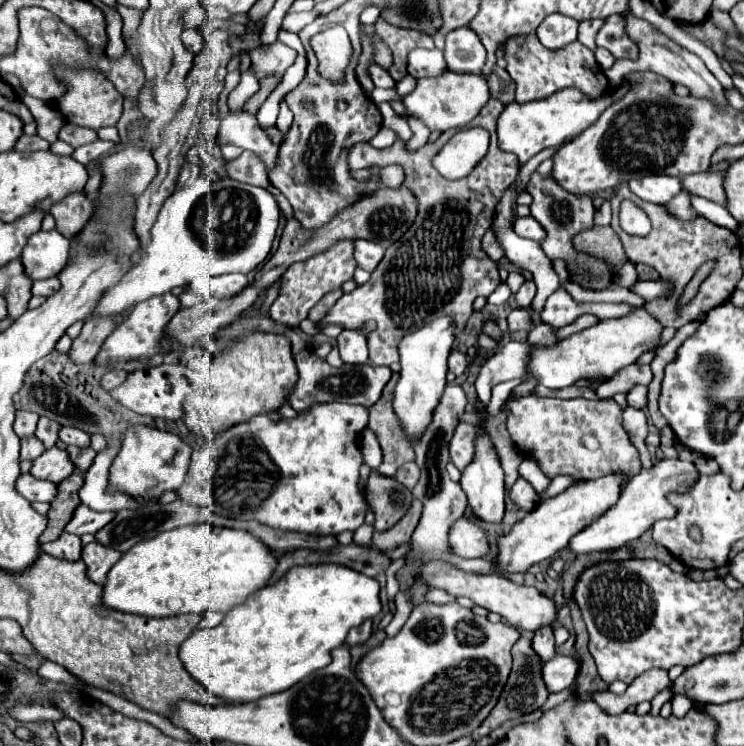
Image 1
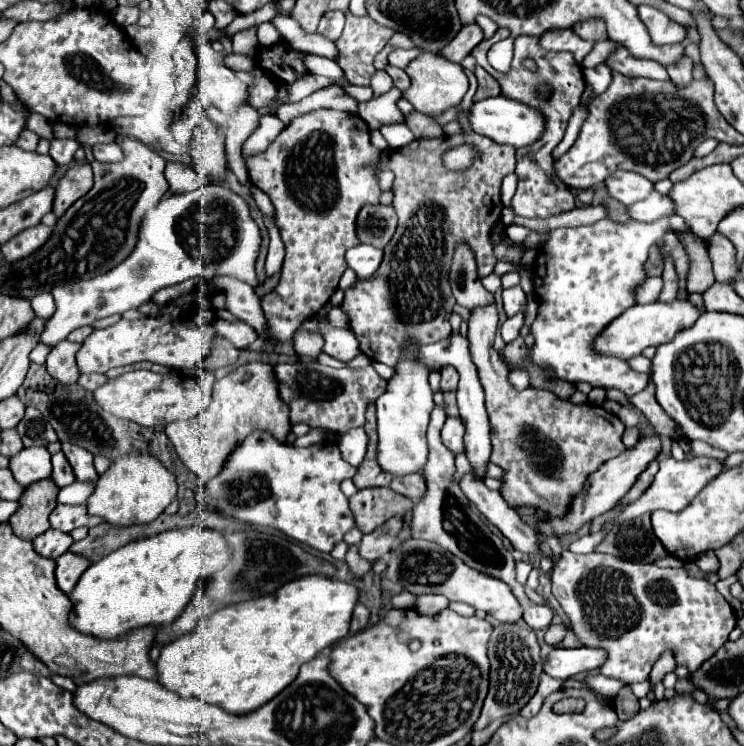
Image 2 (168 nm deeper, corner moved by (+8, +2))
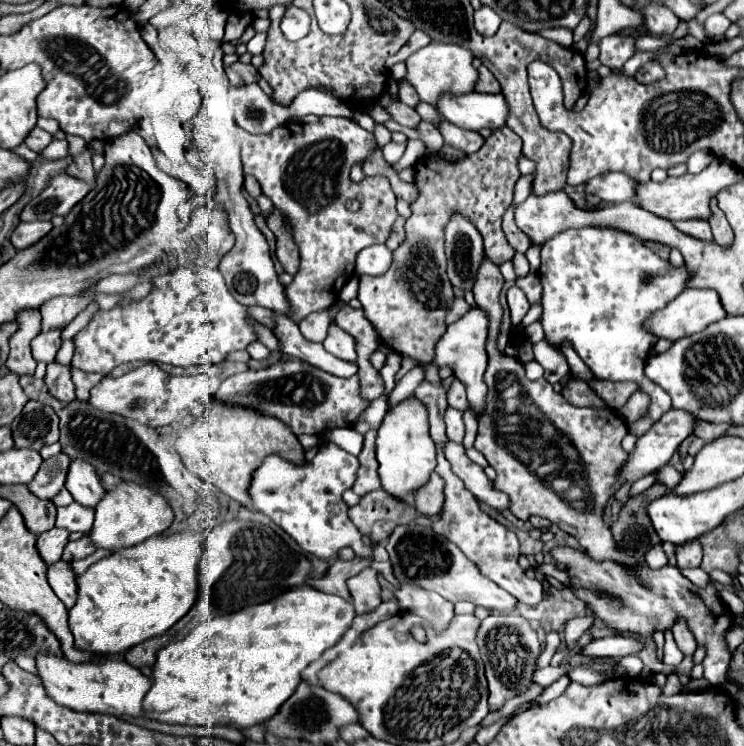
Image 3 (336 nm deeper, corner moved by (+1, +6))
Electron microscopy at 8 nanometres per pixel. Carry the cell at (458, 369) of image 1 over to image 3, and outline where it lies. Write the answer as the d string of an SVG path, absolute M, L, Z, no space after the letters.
M453 378L453 382L451 382L451 388L447 392L447 402L449 402L449 406L453 406L457 410L465 410L469 406L467 398L465 398L465 386L457 378Z

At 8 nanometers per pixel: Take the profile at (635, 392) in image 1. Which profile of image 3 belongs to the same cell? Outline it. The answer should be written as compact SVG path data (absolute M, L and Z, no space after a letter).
M569 228L547 240L541 248L541 268L539 278L543 286L543 330L545 340L557 348L561 348L563 342L569 342L573 350L581 356L581 360L589 366L589 370L610 381L632 381L639 385L643 392L649 394L651 400L650 409L643 416L656 422L671 410L671 398L659 384L653 380L647 380L643 368L645 360L657 342L655 336L645 332L643 320L663 308L667 302L671 302L675 296L679 296L685 288L685 282L689 278L685 268L671 268L667 260L661 260L657 254L653 254L639 236L631 236L617 228Z

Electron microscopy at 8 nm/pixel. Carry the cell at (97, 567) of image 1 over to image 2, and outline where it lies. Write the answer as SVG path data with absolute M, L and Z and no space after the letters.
M66 552L62 554L60 558L54 560L56 562L56 586L64 592L64 594L70 594L78 582L78 578L82 576L82 572L88 568L88 560L84 560L82 556L76 556L72 552Z

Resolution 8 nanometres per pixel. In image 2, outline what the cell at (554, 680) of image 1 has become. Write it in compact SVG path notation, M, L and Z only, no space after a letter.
M588 646L554 648L548 654L544 670L552 678L568 680L572 676L578 676L578 674L600 668L600 664L604 664L606 658L608 658L608 652L604 652L602 648L588 648Z

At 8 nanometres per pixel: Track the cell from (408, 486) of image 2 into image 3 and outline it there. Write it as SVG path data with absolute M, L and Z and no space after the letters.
M433 472L431 480L419 488L419 492L415 492L413 500L419 514L439 514L443 504L443 478Z

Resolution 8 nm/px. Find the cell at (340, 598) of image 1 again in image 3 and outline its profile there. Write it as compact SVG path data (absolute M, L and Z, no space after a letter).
M298 586L275 600L203 620L183 640L157 652L153 686L145 694L147 718L167 724L233 726L245 730L269 720L295 692L301 672L347 632L355 618L349 600Z

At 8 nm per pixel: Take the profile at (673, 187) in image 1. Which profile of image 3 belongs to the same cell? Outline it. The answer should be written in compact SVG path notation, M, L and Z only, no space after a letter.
M609 172L587 182L587 194L597 194L601 200L619 204L635 198L637 182L623 172Z

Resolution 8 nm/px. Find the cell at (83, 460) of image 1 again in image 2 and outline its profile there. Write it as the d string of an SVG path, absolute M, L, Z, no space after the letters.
M62 452L52 456L52 474L50 474L50 480L58 488L68 486L68 484L72 484L76 480L74 472L72 472L72 468L70 468L70 464L68 464L68 460L66 460L66 456Z

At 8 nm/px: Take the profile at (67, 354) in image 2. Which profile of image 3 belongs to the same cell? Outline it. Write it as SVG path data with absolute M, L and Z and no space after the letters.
M49 362L45 382L47 382L49 392L55 398L59 398L63 402L71 402L75 398L75 384L71 380L71 366L69 364Z

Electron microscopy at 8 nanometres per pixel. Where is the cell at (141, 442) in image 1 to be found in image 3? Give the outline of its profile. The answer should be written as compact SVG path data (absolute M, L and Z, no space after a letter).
M121 480L121 484L109 490L95 506L95 524L91 530L91 540L97 548L109 548L117 552L121 548L135 546L153 534L161 534L169 528L171 522L173 510L165 496L159 496L159 492L155 492L153 488Z

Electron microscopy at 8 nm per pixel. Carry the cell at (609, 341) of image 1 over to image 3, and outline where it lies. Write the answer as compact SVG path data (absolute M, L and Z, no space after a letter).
M683 290L679 298L671 300L671 304L667 304L667 308L661 308L659 312L653 312L647 318L645 328L657 336L657 338L667 338L667 340L679 340L683 336L691 336L697 332L703 332L711 322L717 322L721 318L725 318L725 310L719 304L719 296L713 290Z

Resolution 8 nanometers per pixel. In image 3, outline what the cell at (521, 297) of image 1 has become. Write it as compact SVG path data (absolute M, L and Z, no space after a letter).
M511 286L507 292L507 302L509 302L509 310L511 310L511 322L519 324L521 318L527 314L527 310L531 308L525 292L519 286Z

